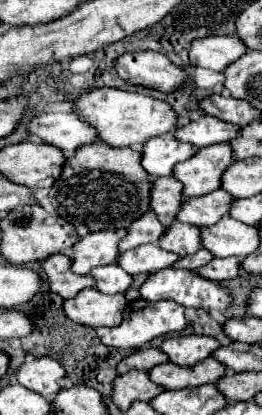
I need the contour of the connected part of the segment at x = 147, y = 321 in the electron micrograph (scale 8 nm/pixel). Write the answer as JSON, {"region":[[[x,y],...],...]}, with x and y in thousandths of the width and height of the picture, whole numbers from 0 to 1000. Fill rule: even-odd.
{"region":[[[519,720],[481,735],[473,773],[450,788],[382,788],[374,812],[389,827],[443,836],[443,841],[534,841],[550,827],[573,827],[595,812],[641,807],[641,802],[687,802],[718,788],[718,773],[702,764],[702,740],[664,730],[664,725],[557,725],[557,720]]]}

